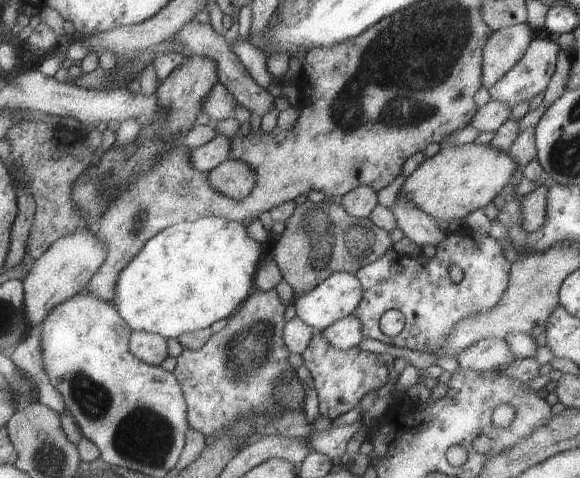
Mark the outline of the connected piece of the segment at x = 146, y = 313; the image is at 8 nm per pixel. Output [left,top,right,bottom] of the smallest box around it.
[115,216,271,338]

